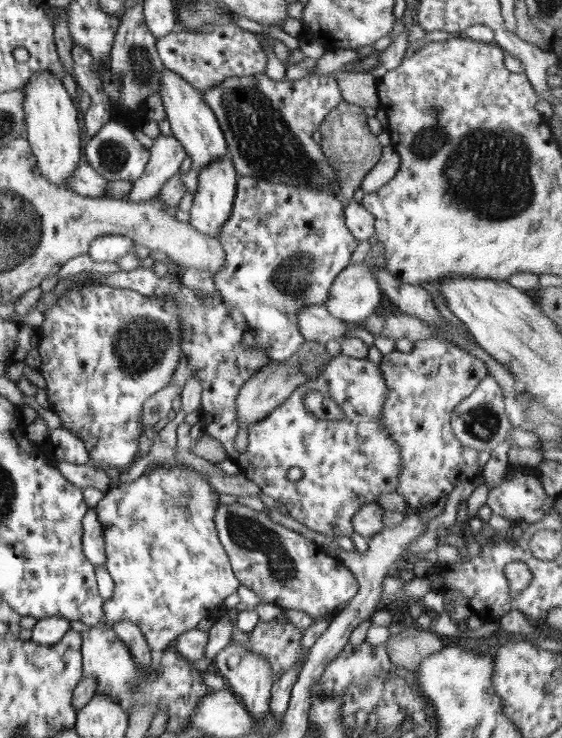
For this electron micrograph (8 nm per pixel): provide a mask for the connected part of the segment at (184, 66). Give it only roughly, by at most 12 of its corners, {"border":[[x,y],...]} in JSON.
{"border":[[234,22],[155,38],[164,67],[198,91],[266,70]]}

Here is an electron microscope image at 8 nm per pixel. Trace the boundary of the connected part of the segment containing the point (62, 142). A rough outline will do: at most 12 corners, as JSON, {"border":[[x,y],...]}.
{"border":[[44,71],[24,86],[25,140],[66,188],[82,156],[80,109]]}

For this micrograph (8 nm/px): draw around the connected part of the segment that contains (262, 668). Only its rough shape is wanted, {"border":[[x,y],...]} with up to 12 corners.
{"border":[[226,645],[212,669],[252,721],[269,712],[275,682],[264,656]]}

